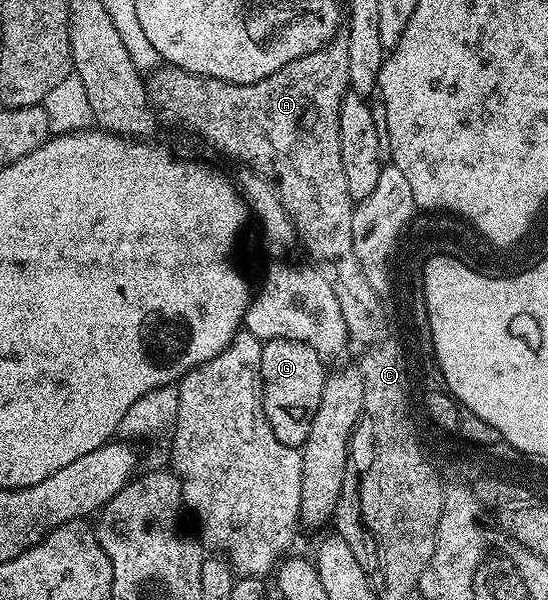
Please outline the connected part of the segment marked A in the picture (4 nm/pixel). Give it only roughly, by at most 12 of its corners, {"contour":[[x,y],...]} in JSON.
{"contour":[[348,39],[228,83],[148,77],[165,124],[273,182],[351,338],[383,298],[360,271],[340,103]]}

